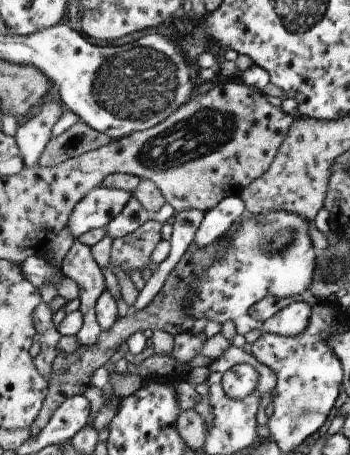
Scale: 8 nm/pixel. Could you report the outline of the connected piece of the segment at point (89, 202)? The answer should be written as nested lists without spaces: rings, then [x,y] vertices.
[[[99,186],[92,189],[77,204],[70,217],[68,226],[78,240],[84,233],[95,228],[106,228],[129,203],[134,196],[127,190]]]

